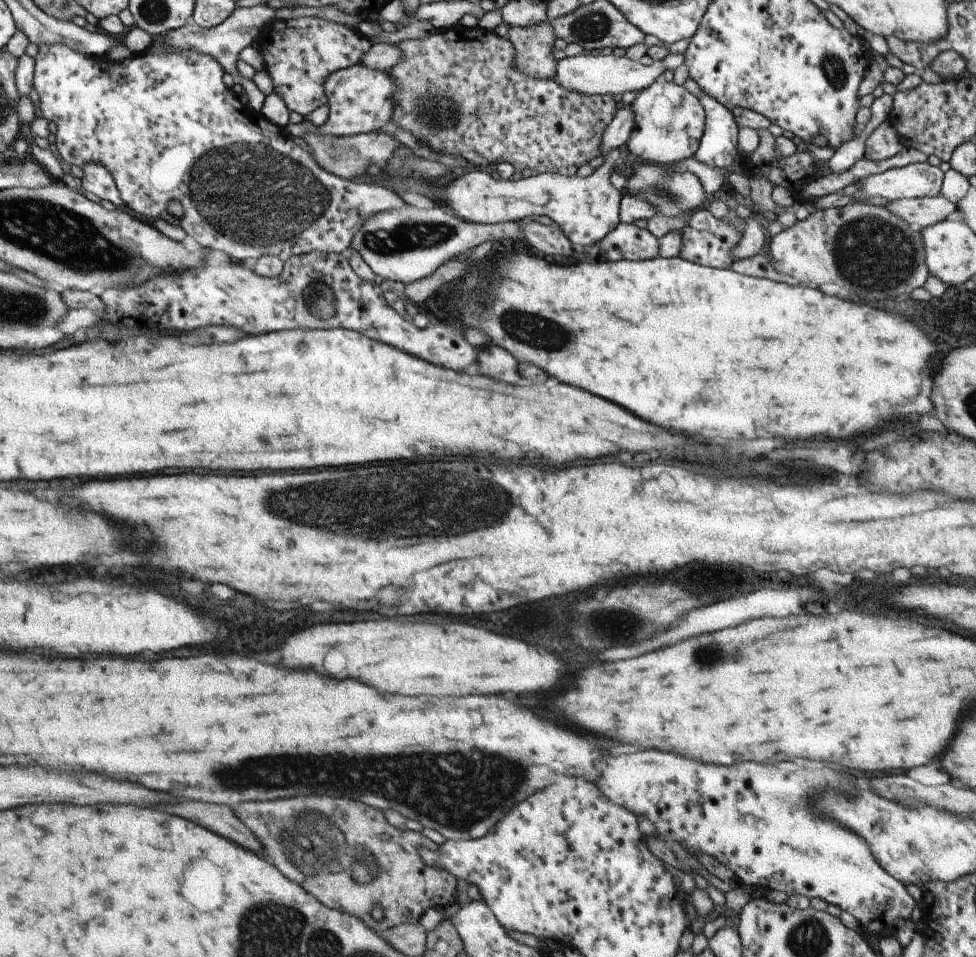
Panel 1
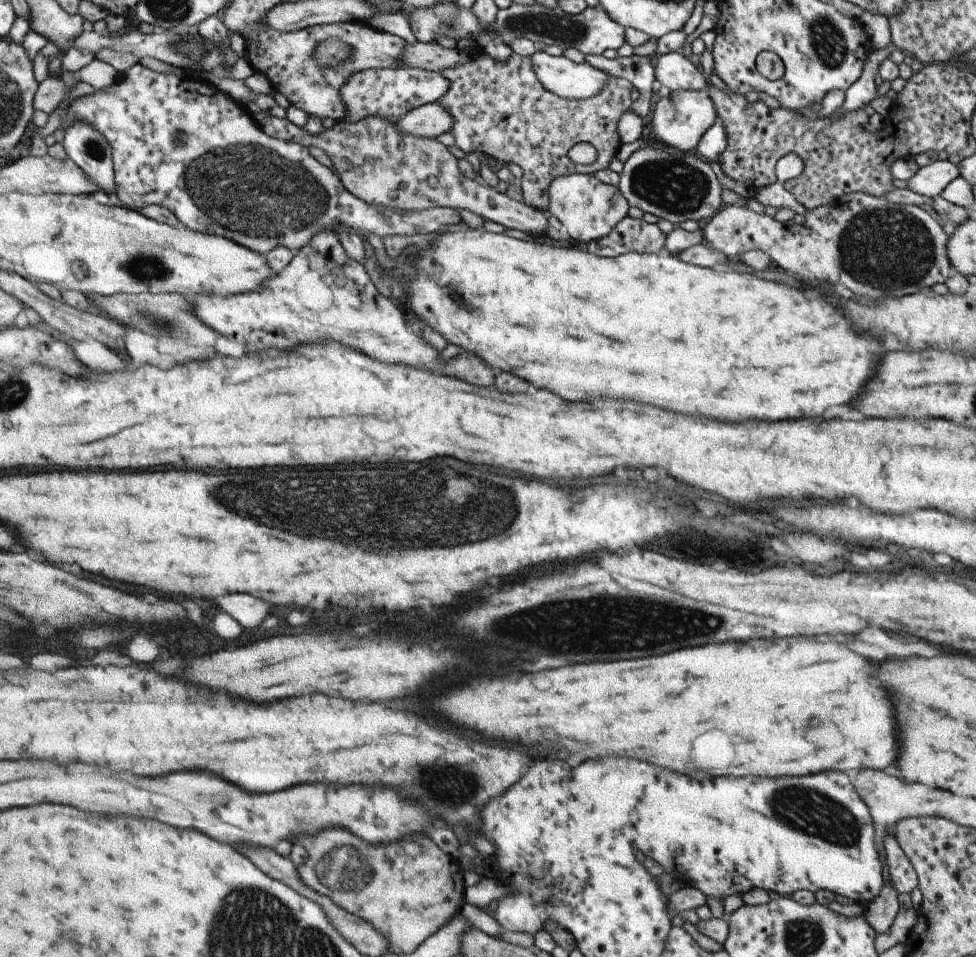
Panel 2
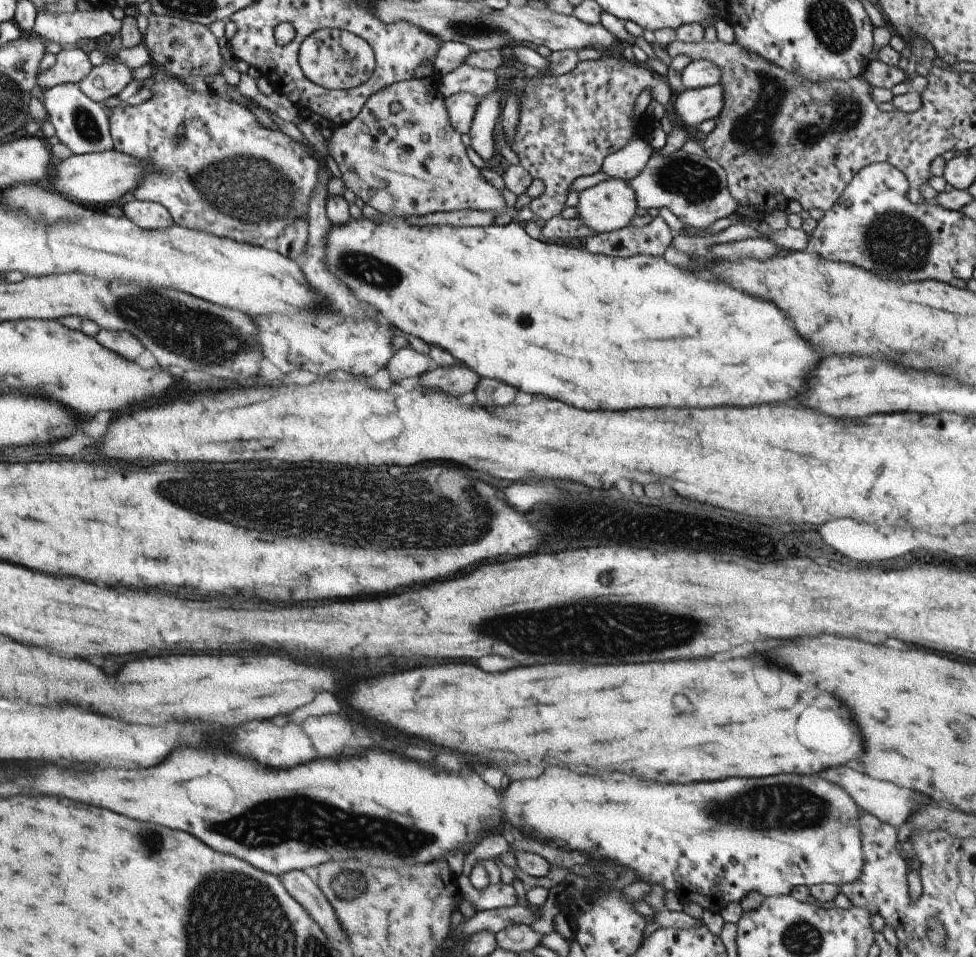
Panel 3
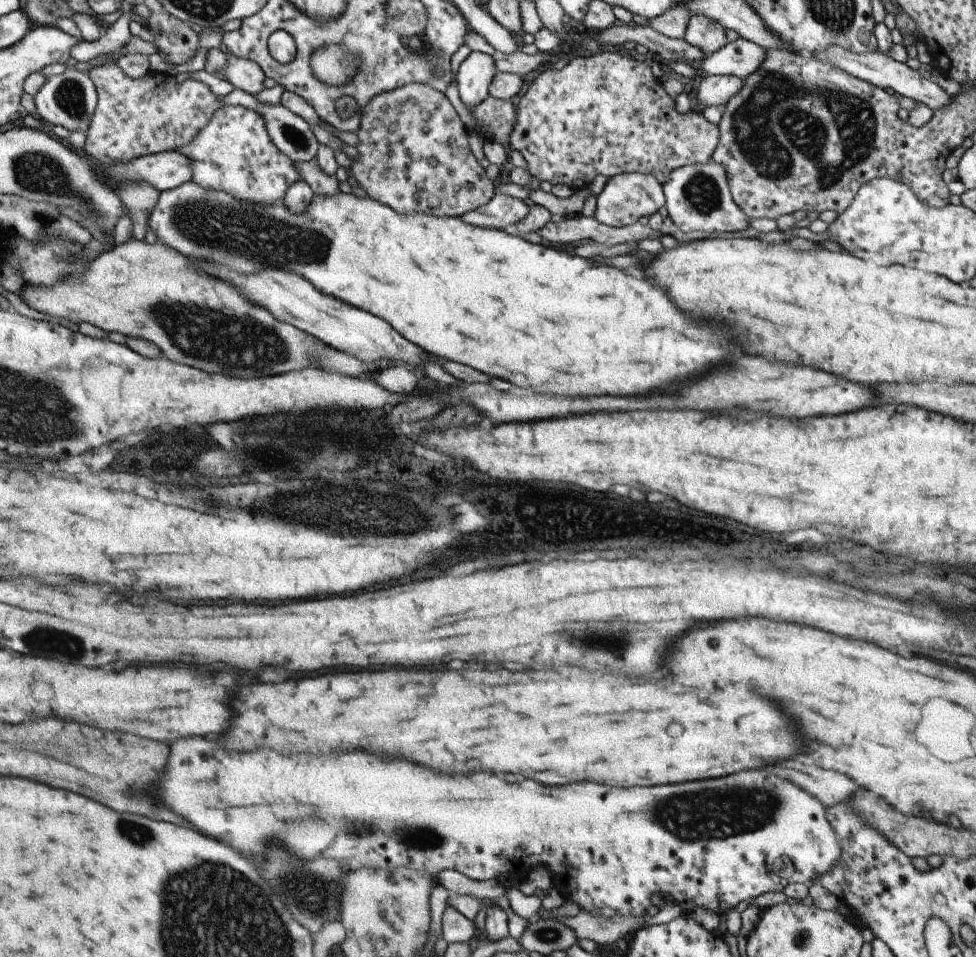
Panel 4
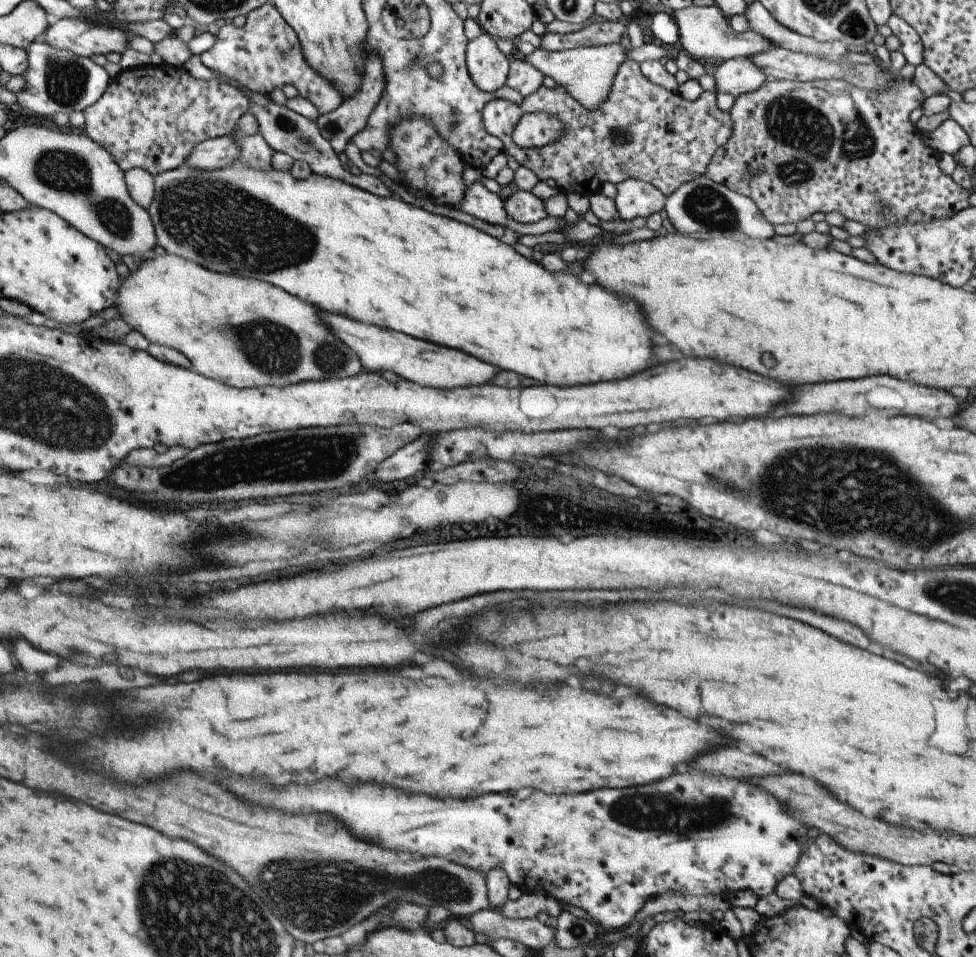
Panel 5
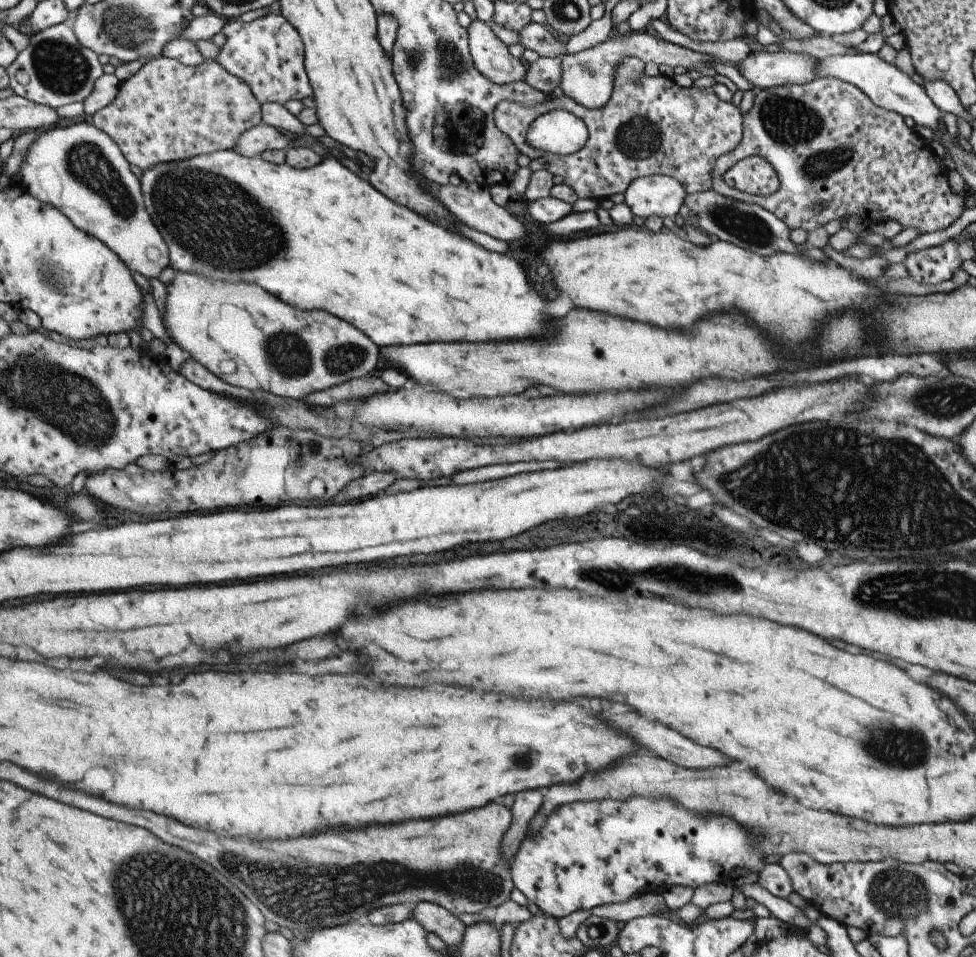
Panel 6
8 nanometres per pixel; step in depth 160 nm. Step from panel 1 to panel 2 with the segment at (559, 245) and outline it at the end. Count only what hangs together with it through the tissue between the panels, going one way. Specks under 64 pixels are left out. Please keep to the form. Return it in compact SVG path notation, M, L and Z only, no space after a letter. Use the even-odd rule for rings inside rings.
M248 105L248 112L266 135L323 150L331 160L331 169L339 177L340 184L367 204L375 203L404 211L435 207L463 208L509 230L535 232L541 236L546 234L548 225L540 210L499 193L480 179L467 178L459 170L458 160L449 153L448 146L439 142L437 137L402 133L394 127L393 121L381 115L369 115L354 123L337 121L330 128L310 135L288 119L272 116L252 105Z

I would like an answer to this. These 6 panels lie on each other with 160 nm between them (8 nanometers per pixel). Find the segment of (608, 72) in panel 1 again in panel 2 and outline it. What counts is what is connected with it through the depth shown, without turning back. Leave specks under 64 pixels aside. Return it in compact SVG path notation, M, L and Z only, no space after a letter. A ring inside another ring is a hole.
M537 49L530 56L530 61L537 80L546 90L566 99L584 99L597 94L603 83L611 75L601 72L585 62L576 64L563 55L554 57L542 52L540 49ZM673 51L661 55L654 68L654 80L675 89L706 89L706 82L689 59L681 51Z

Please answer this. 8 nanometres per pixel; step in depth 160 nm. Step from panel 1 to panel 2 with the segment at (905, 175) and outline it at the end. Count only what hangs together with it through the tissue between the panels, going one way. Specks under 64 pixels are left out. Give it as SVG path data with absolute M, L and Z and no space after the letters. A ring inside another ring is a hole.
M947 159L935 161L927 166L919 167L915 176L906 181L905 189L913 191L916 195L934 198L948 182L959 176L960 172L956 164L952 164Z

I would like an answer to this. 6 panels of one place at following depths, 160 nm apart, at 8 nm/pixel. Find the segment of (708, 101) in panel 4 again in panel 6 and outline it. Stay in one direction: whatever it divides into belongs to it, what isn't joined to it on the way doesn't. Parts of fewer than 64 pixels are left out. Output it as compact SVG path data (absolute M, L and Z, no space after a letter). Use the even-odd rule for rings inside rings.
M753 51L739 61L737 71L749 80L752 86L761 88L773 85L802 85L819 79L815 74L816 58L804 52Z

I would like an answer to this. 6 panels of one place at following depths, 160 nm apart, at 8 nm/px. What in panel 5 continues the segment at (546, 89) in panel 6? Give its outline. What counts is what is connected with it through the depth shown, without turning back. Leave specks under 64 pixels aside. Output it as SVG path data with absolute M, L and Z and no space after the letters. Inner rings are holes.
M513 60L508 64L505 85L516 90L522 98L535 92L541 85L548 82L544 75L534 66L522 60Z

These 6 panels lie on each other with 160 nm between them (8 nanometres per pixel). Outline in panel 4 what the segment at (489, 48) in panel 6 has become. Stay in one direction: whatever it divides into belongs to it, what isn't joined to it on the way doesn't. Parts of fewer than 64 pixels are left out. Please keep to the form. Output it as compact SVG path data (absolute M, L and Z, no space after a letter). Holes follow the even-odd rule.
M471 51L459 64L455 84L467 110L475 108L488 95L488 86L496 72L492 56L480 51Z

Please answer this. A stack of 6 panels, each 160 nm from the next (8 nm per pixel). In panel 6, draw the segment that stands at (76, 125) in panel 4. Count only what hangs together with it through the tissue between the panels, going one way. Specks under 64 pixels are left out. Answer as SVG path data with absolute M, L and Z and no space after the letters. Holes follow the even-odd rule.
M71 18L35 33L24 50L6 66L8 85L13 94L31 102L59 108L71 102L83 102L94 82L103 74L97 55L82 46L74 35Z

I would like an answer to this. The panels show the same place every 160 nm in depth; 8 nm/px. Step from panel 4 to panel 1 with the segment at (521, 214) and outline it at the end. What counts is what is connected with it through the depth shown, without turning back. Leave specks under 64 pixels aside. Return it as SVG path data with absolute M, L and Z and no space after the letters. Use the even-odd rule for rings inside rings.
M164 34L152 36L144 51L135 53L129 58L127 66L121 62L113 62L99 56L85 56L79 52L73 52L68 45L61 44L37 44L37 54L33 57L33 89L39 98L39 107L42 118L48 123L55 123L55 133L50 141L56 145L56 151L65 164L82 167L85 163L101 163L113 177L118 195L122 200L123 208L141 220L151 223L153 219L163 219L169 224L181 227L186 234L191 236L201 247L210 250L225 252L233 263L242 260L257 260L265 255L277 256L282 262L295 255L310 253L313 251L326 253L346 253L350 246L352 236L356 233L361 223L370 216L389 209L400 209L406 205L397 193L379 185L367 184L367 182L353 182L351 179L340 179L338 176L323 170L318 162L303 147L297 146L291 136L282 128L274 126L265 120L260 112L251 110L247 105L241 104L234 92L223 85L223 68L219 67L213 56L195 52L195 50L179 50L169 52L163 44ZM178 201L184 214L174 217L167 212L167 203Z

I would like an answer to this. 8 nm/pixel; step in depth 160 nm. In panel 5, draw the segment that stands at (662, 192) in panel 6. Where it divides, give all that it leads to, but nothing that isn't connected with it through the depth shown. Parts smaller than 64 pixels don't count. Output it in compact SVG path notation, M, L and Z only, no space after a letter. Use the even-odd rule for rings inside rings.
M627 179L615 185L616 194L612 198L621 220L646 218L664 208L666 197L652 184L639 179Z

